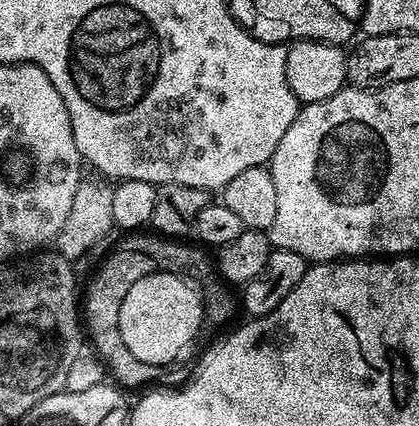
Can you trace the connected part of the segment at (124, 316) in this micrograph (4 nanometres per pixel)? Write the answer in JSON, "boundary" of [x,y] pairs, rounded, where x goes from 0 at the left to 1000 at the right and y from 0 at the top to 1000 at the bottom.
{"boundary":[[[372,636],[327,655],[327,664],[308,674],[308,692],[298,692],[298,711],[289,711],[289,789],[308,815],[310,831],[339,852],[399,862],[406,859],[406,847],[425,850],[427,826],[458,812],[456,798],[473,786],[484,758],[489,758],[489,742],[482,695],[461,667],[403,641]]]}

